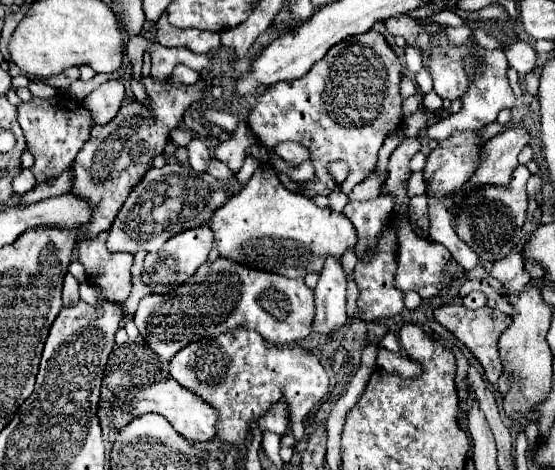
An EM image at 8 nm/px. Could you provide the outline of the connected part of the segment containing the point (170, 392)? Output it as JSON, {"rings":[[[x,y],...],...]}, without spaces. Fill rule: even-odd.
{"rings":[[[172,378],[162,380],[158,384],[150,384],[150,386],[134,386],[128,390],[126,396],[118,396],[114,398],[112,406],[116,406],[116,416],[118,416],[118,430],[122,430],[128,422],[132,422],[134,418],[142,416],[142,414],[160,414],[164,416],[178,434],[182,434],[184,438],[192,440],[192,442],[208,442],[214,438],[214,410],[210,410],[200,398],[194,398],[194,394],[190,394],[188,390],[182,390],[182,386],[178,386],[178,382],[174,382]]]}

